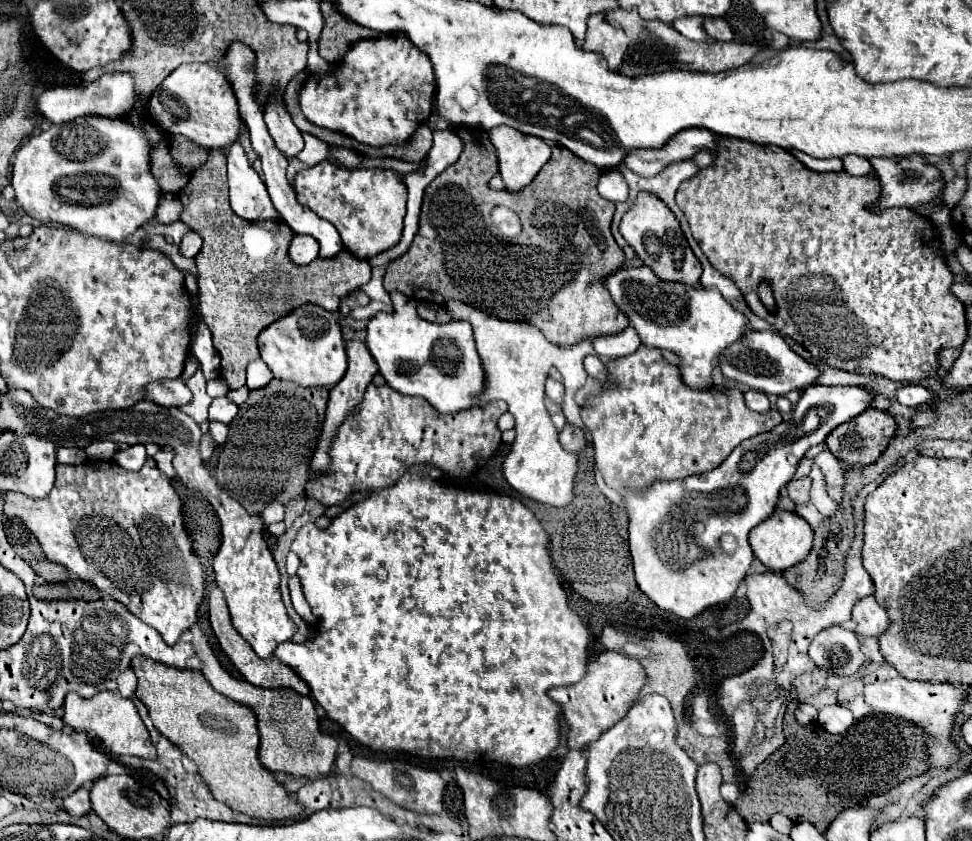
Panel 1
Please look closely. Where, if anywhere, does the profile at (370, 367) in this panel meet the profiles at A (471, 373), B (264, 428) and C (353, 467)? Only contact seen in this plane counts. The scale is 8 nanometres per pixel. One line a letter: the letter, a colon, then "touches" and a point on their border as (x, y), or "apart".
A: touches (371, 355)
B: touches (321, 431)
C: touches (337, 431)

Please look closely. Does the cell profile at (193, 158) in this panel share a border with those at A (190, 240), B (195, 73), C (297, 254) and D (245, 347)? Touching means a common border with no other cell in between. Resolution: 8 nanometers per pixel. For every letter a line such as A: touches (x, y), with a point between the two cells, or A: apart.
A: apart
B: touches (191, 140)
C: apart
D: touches (202, 164)

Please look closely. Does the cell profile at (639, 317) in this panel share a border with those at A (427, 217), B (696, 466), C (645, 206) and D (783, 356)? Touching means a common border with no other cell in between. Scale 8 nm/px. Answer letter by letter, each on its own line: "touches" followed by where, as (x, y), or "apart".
A: touches (611, 295)
B: touches (686, 384)
C: touches (666, 280)
D: touches (730, 344)

